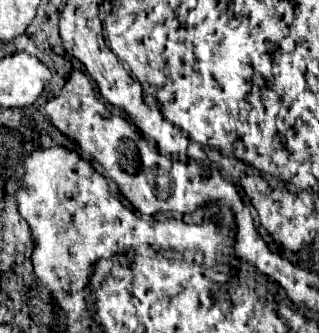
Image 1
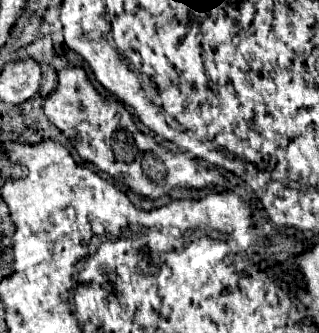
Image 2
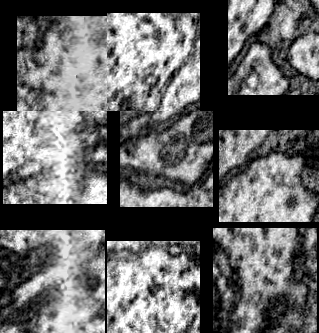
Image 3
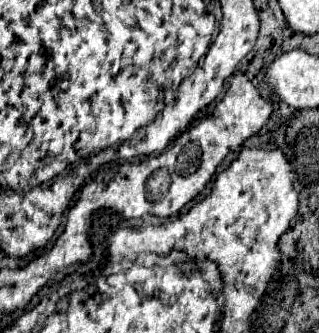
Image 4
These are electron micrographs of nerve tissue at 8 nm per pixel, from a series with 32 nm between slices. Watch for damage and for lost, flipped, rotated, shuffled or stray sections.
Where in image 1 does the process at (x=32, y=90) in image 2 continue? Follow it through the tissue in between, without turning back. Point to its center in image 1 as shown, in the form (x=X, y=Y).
(x=17, y=79)

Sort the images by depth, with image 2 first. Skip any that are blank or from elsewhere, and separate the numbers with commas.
2, 3, 1, 4

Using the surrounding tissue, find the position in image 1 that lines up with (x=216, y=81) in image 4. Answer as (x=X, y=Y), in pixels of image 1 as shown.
(x=102, y=81)

